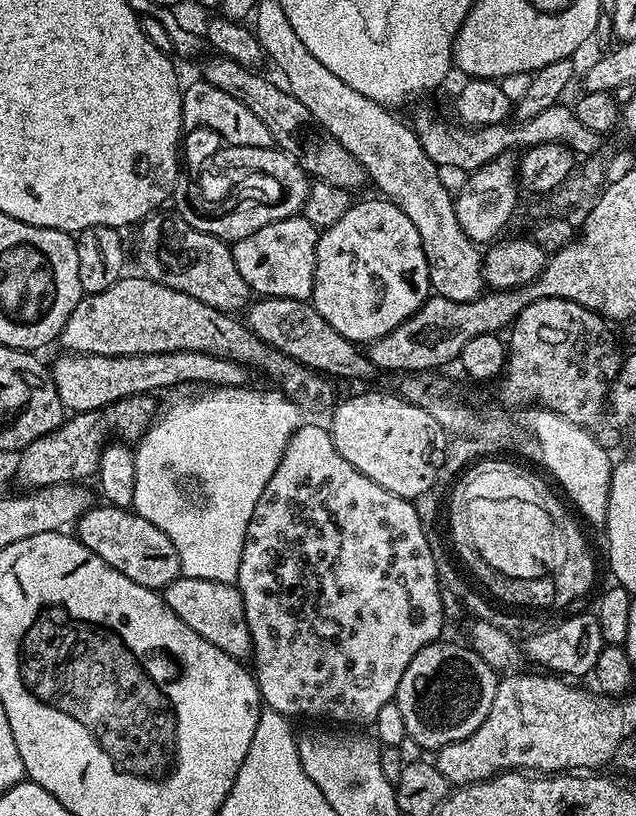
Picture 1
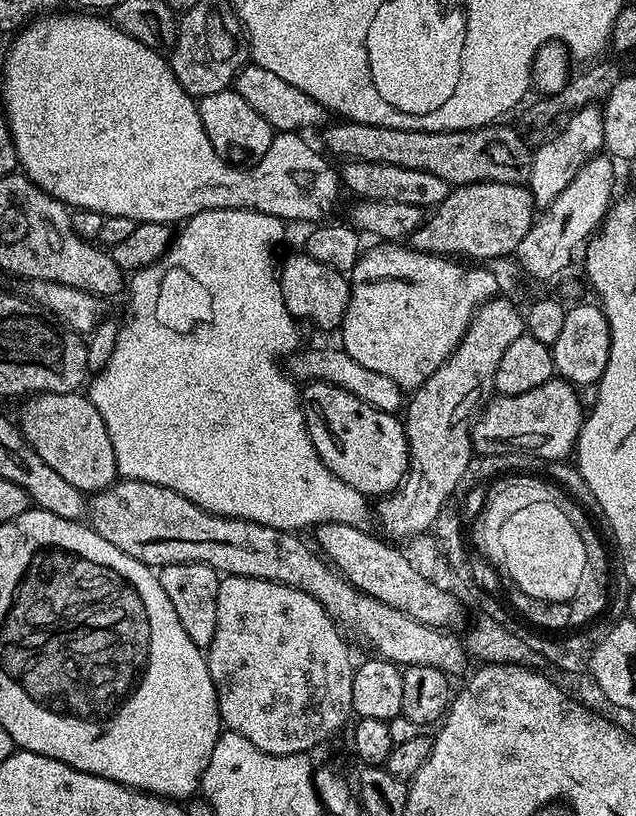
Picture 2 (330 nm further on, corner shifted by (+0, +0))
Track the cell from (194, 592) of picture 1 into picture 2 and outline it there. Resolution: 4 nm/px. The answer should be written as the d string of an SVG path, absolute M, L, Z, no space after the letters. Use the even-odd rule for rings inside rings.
M225 575L218 586L218 622L214 626L214 642L206 650L208 657L208 669L210 678L214 682L214 690L218 698L218 710L223 727L230 732L242 734L246 742L254 742L258 750L275 756L286 754L311 753L311 748L319 746L323 740L328 740L344 723L349 723L348 716L353 715L352 711L352 674L354 663L352 656L348 653L348 644L344 641L345 633L341 631L335 620L326 614L326 610L310 594L306 594L297 588L291 588L278 582L259 580L249 576Z

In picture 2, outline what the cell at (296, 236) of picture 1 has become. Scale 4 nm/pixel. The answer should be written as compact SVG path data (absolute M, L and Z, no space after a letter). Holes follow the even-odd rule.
M300 250L285 260L283 257L278 273L286 310L290 310L290 314L295 316L297 321L313 320L318 327L332 333L339 329L350 302L350 280L345 273L330 266L322 266L322 262L310 258Z

